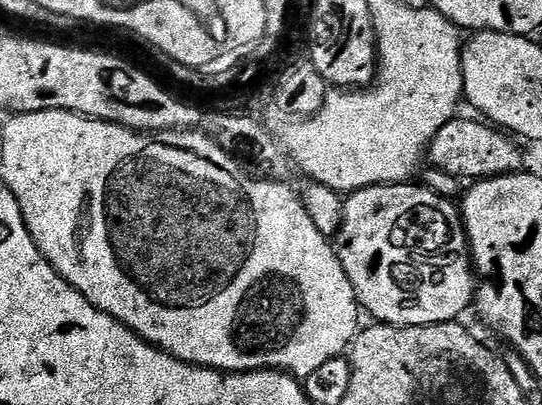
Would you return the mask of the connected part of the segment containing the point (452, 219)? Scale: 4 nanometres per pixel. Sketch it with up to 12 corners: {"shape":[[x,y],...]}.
{"shape":[[415,182],[350,193],[339,265],[378,323],[476,299],[458,207]]}

